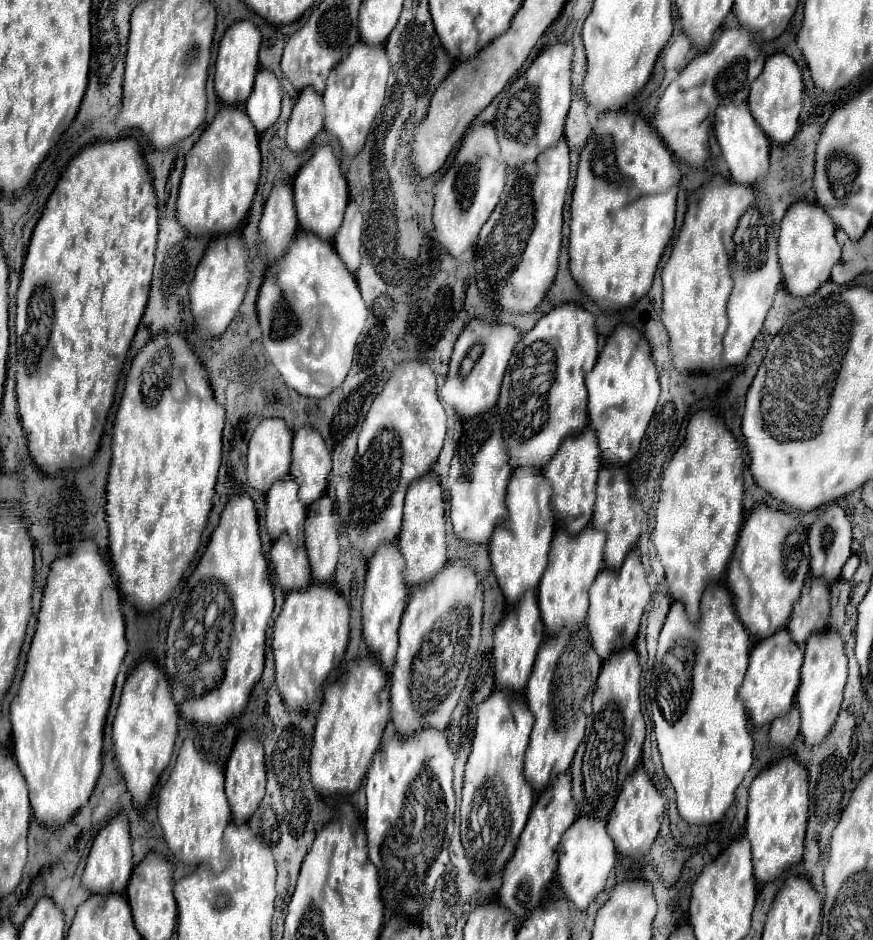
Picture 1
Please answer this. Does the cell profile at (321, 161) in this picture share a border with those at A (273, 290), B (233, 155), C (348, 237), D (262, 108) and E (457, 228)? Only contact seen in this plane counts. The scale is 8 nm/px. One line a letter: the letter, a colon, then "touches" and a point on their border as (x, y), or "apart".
A: touches (315, 234)
B: apart
C: touches (341, 221)
D: apart
E: apart

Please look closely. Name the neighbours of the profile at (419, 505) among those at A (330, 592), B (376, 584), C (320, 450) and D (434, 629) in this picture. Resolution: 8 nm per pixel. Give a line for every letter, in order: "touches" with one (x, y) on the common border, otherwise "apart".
A: apart
B: touches (403, 565)
C: apart
D: touches (430, 579)

